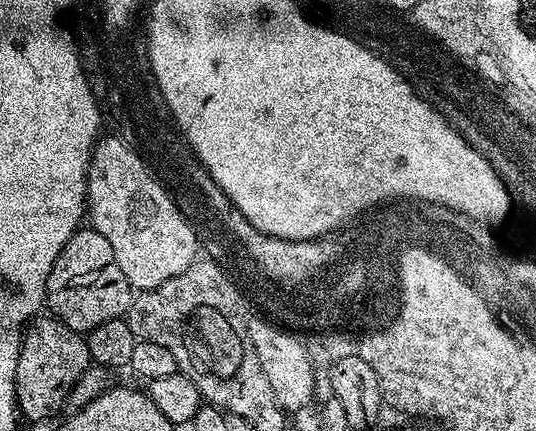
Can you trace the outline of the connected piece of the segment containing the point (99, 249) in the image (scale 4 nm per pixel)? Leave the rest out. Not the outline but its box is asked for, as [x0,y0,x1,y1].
[45,226,131,334]

